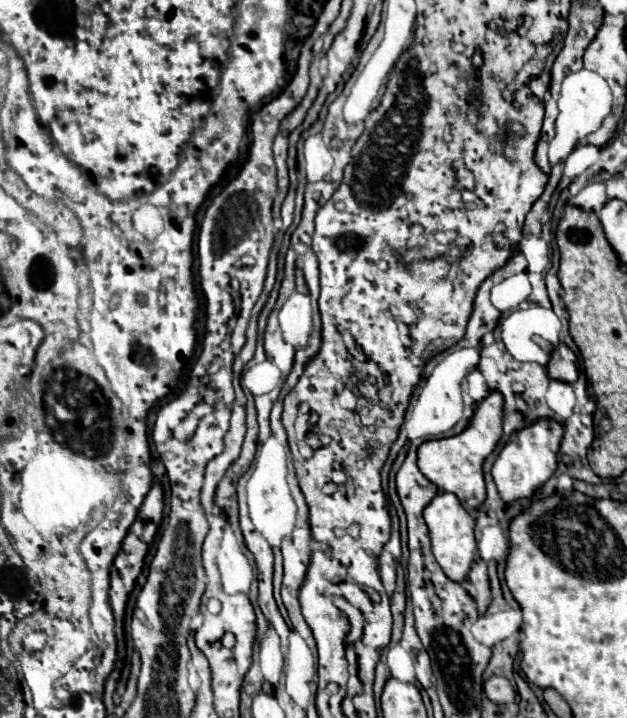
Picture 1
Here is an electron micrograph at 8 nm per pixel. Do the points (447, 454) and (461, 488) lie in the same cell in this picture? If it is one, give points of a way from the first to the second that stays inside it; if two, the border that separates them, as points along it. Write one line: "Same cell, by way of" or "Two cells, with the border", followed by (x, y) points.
Same cell, by way of (453, 481)

